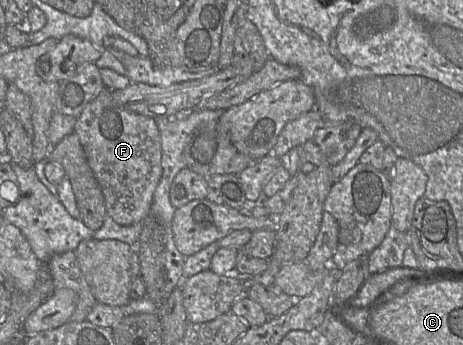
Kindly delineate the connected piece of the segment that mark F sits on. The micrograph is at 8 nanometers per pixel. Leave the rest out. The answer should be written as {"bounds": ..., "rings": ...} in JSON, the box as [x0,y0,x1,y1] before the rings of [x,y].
{"bounds":[74,87,162,226],"rings":[[[105,87],[85,106],[74,125],[74,132],[79,137],[87,162],[102,190],[107,214],[122,226],[140,223],[151,214],[154,192],[162,176],[161,141],[157,122],[116,105],[112,100],[112,90]]]}

